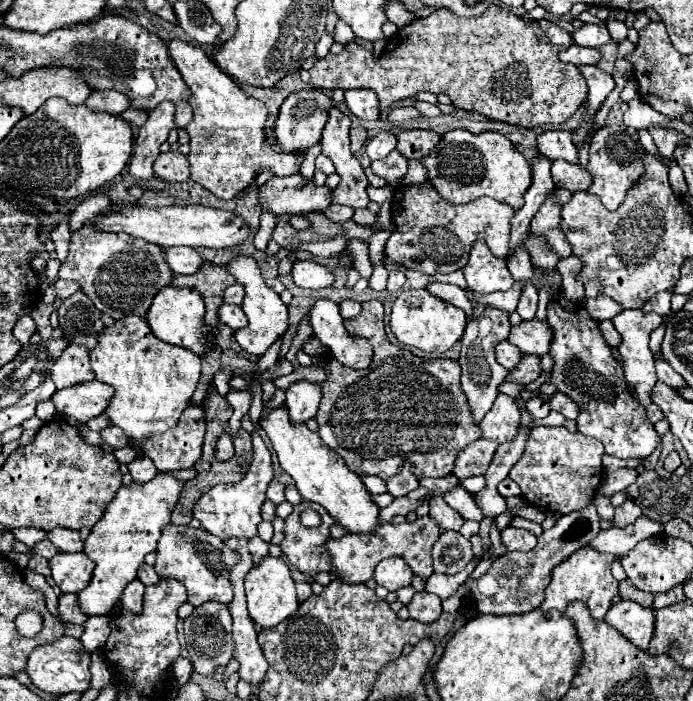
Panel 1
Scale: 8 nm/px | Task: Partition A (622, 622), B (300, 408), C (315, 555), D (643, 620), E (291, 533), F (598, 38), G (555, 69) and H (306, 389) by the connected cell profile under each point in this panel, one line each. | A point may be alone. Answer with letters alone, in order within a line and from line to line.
A D
B H
C E
F
G

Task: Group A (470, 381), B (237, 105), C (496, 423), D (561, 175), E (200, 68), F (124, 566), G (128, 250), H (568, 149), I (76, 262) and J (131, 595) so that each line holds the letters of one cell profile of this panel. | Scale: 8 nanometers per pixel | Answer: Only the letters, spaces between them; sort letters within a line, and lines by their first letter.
A
B E
C
D
F
G I
H
J

